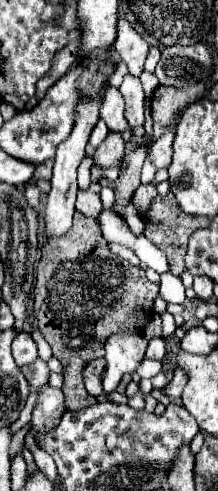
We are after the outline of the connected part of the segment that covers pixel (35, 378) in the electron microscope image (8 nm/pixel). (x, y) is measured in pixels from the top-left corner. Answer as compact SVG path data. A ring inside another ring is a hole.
M38 358L36 362L32 362L30 366L24 366L22 372L24 372L26 380L30 382L30 386L32 386L34 390L40 388L40 386L44 386L44 384L48 384L50 370L48 370L48 364L46 364L42 358Z

